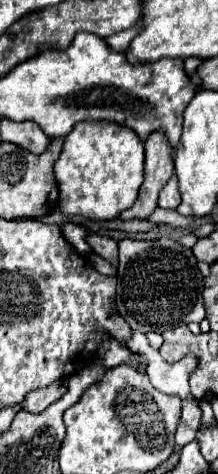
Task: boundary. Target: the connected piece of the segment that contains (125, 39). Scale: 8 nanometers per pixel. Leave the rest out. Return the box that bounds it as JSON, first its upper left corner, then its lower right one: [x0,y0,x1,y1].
[105,18,143,52]

